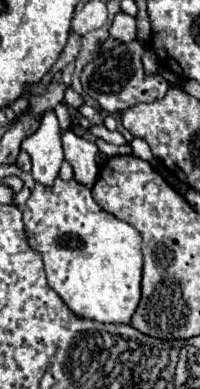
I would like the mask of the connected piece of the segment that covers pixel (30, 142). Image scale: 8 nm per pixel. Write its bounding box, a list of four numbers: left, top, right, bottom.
[20,110,62,186]

